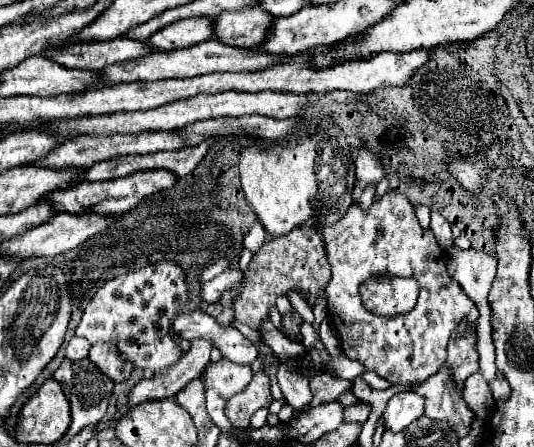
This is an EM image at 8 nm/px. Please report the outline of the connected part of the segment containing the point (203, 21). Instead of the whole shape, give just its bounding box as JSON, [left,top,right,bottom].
[147,17,211,51]

